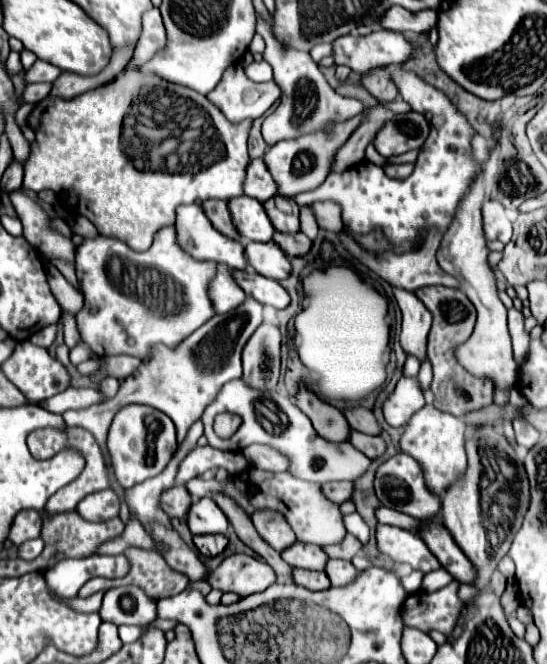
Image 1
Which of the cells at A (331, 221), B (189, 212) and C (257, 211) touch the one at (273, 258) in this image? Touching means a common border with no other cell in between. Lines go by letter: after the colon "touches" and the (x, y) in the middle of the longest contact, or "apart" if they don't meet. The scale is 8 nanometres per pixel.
A: apart
B: touches (246, 255)
C: touches (258, 241)

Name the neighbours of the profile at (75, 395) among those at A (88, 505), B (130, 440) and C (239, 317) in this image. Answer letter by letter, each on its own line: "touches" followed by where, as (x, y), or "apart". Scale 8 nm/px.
A: apart
B: apart
C: touches (83, 408)

